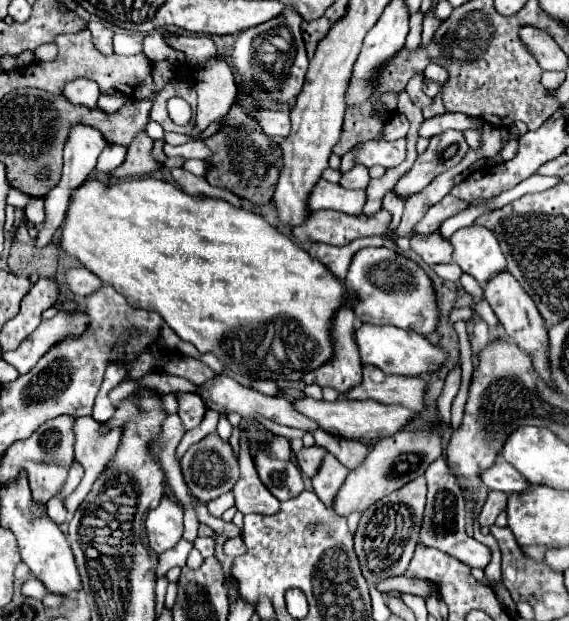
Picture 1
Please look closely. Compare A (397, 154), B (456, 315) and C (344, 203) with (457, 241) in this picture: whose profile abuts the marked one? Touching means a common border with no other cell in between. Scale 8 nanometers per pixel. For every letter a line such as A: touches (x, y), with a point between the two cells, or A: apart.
A: apart
B: apart
C: apart

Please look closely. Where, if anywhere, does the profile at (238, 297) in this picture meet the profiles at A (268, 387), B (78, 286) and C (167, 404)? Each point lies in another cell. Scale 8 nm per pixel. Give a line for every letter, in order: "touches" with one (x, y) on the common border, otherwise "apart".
A: touches (268, 379)
B: touches (92, 273)
C: apart

